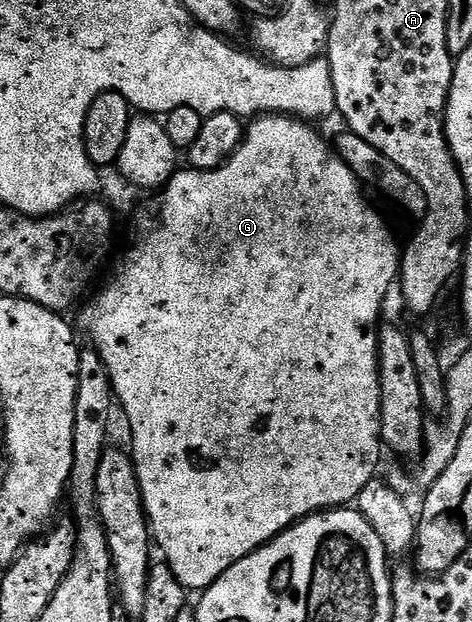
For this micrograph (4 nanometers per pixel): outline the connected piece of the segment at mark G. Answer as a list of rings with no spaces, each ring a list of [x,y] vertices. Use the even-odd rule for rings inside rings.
[[[263,115],[249,122],[245,130],[245,137],[233,156],[218,169],[202,172],[193,167],[187,168],[187,173],[178,171],[169,181],[169,184],[161,190],[162,206],[143,223],[139,229],[130,233],[130,246],[126,249],[126,258],[118,269],[118,274],[107,283],[106,289],[102,289],[94,297],[94,302],[82,313],[82,325],[90,336],[89,344],[100,355],[100,359],[108,367],[110,382],[114,388],[114,395],[117,404],[126,412],[126,421],[130,424],[130,437],[134,440],[132,456],[136,475],[142,492],[142,502],[146,508],[146,520],[150,523],[150,531],[153,540],[162,548],[161,555],[171,571],[187,591],[205,591],[214,582],[228,571],[240,559],[244,559],[249,553],[255,553],[278,537],[283,531],[290,528],[305,517],[311,517],[313,513],[321,513],[339,507],[349,506],[357,502],[358,496],[364,487],[368,486],[370,480],[376,477],[379,472],[378,460],[384,454],[382,443],[382,428],[380,427],[380,375],[378,374],[378,331],[382,317],[382,300],[390,293],[390,284],[397,282],[400,277],[400,245],[394,242],[392,234],[386,230],[382,217],[376,210],[370,209],[368,202],[362,198],[363,186],[357,177],[354,176],[345,163],[337,156],[332,155],[332,145],[325,141],[317,133],[313,124],[307,123],[297,117],[283,117],[281,115]]]

